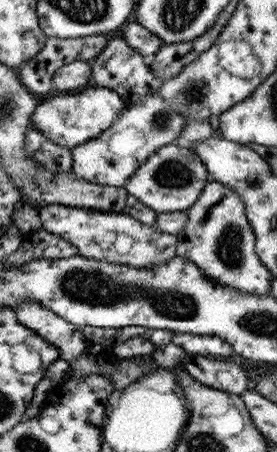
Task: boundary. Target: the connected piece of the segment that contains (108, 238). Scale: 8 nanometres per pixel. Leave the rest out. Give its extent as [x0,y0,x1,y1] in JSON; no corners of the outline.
[38,204,178,270]

